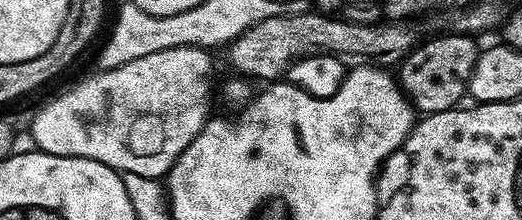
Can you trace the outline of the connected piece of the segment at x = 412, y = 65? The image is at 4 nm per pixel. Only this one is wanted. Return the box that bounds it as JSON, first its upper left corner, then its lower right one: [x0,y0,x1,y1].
[396,31,480,115]

